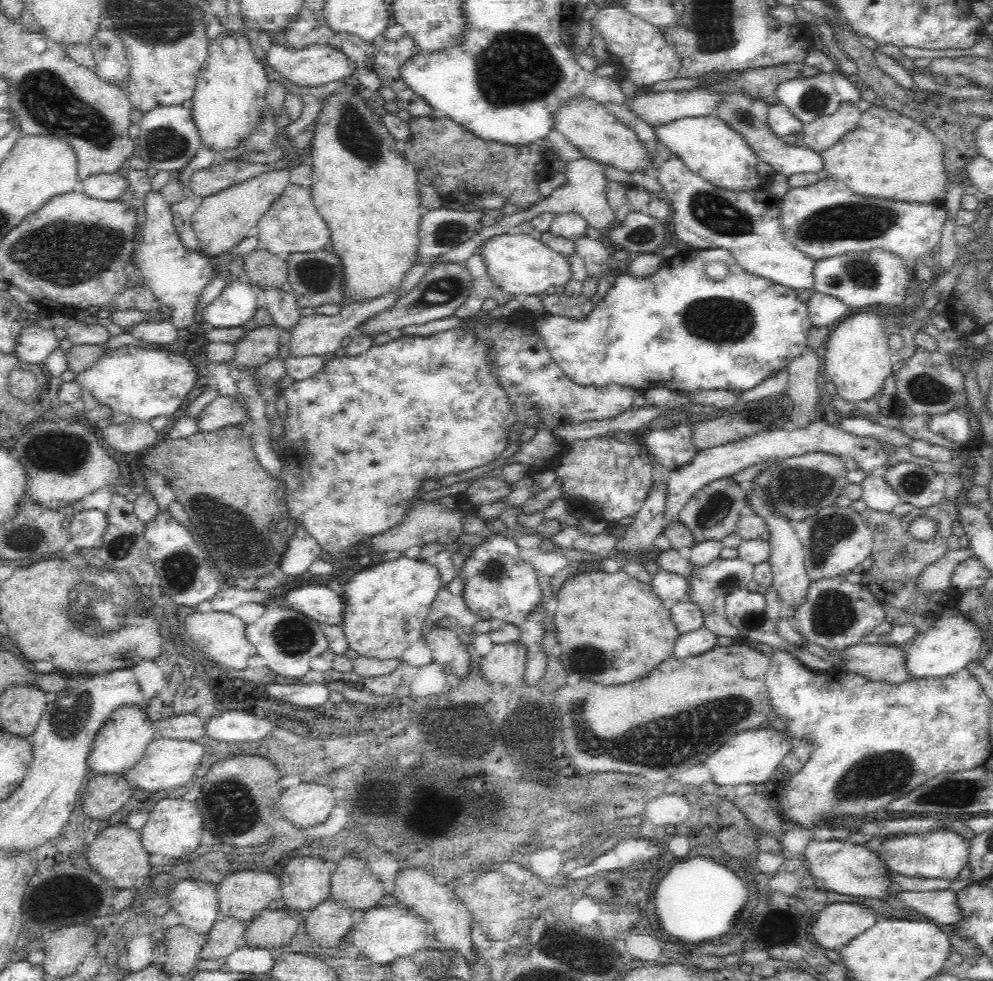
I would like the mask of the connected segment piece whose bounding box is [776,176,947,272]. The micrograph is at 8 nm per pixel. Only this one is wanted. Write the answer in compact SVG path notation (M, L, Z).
M829 176L814 184L792 188L776 203L783 237L797 250L817 262L848 252L866 252L882 247L907 259L911 272L924 256L941 242L946 220L944 207L938 202L894 202L852 194L842 181Z

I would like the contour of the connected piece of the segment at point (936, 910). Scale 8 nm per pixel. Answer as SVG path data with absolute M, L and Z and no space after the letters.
M954 890L899 891L896 896L901 906L916 908L933 923L957 926L966 920L958 895Z

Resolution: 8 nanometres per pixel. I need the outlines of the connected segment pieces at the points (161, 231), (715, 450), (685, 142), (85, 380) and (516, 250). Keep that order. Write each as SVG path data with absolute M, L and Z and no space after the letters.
M151 192L144 202L145 225L143 235L133 256L135 267L142 273L145 288L164 304L168 320L176 330L186 330L201 318L199 315L200 296L208 284L223 273L222 263L204 256L198 250L184 245L174 226L171 205L158 192Z
M817 418L817 420L810 420L806 426L798 427L796 430L783 430L781 428L772 430L768 428L762 432L742 437L738 441L698 450L694 458L670 472L665 483L665 518L668 521L676 520L684 505L697 490L700 490L701 486L717 478L722 478L724 475L733 475L758 463L768 462L768 460L776 463L789 456L825 452L839 456L843 460L850 458L858 464L857 468L860 470L872 472L876 468L888 468L897 462L892 458L894 445L892 441L884 441L878 437L857 437L848 434L840 427L830 426L828 422Z
M714 115L682 118L666 126L656 126L654 132L658 142L663 142L666 148L682 158L692 172L699 174L716 188L747 192L766 187L772 180L773 175L762 178L758 174L759 158L746 139Z
M124 345L108 350L92 368L76 374L75 381L85 391L110 405L114 412L148 422L152 418L173 418L174 412L184 406L188 394L196 386L198 376L198 366L188 357L170 350Z
M519 231L492 238L491 242L479 248L478 254L483 254L490 280L510 297L520 293L542 296L550 291L561 291L574 276L568 256L556 253L540 239L534 239Z

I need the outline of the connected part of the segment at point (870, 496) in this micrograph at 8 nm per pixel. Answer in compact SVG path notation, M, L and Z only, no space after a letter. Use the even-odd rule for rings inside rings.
M872 474L861 482L861 499L867 504L868 509L892 512L901 503L898 493L884 479L884 475Z

